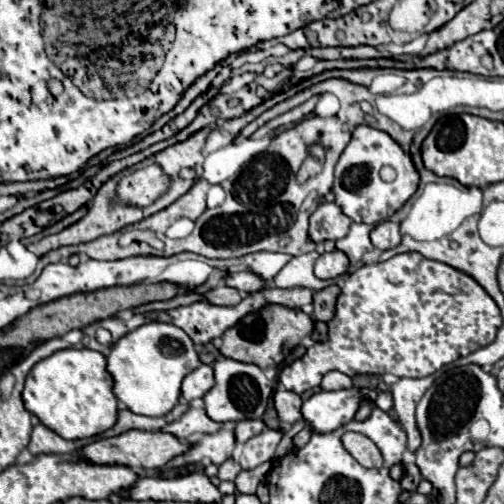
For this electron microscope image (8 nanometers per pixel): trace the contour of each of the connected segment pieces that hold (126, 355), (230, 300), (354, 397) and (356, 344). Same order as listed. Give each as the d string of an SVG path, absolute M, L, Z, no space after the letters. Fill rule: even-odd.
M149 322L119 338L109 356L107 370L111 372L115 396L135 414L165 416L175 408L181 396L183 378L201 364L193 340L177 326L163 322Z
M219 286L219 288L213 288L205 294L205 300L209 304L215 304L215 306L235 306L241 302L241 294L235 290L235 288L229 288L229 286Z
M349 388L339 392L317 392L301 406L301 416L307 426L317 432L333 432L353 420L361 400L375 400L377 392L367 388Z
M405 252L405 254L397 254L385 262L379 262L379 264L373 264L373 266L361 266L357 268L353 274L349 274L343 282L343 288L341 288L341 296L337 300L337 314L335 318L329 322L329 340L325 344L317 344L317 346L309 346L307 352L291 362L289 366L285 366L281 370L281 376L279 376L279 382L295 392L295 394L303 394L305 390L311 390L311 388L317 388L321 384L321 378L331 372L331 370L339 370L339 372L345 372L347 376L355 376L355 374L395 374L395 376L407 376L407 378L423 378L423 376L429 376L433 372L437 372L441 366L449 364L449 362L455 362L457 358L461 356L467 356L487 344L491 344L495 340L495 334L497 334L497 328L501 326L501 314L497 312L497 304L495 300L479 286L477 280L473 280L471 276L467 276L465 272L459 272L457 268L451 268L449 264L443 264L443 262L435 262L435 260L427 260L425 256L421 256L419 252Z

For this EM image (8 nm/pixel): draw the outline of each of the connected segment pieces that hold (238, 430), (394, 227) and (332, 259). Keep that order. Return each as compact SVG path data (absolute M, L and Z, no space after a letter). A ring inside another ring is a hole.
M241 420L237 422L235 426L235 440L237 442L247 442L249 438L257 436L259 432L265 430L265 424L263 420Z
M391 220L377 224L377 226L371 230L371 242L373 242L373 246L379 248L379 250L395 248L395 246L401 242L399 224L395 224L395 222L391 222Z
M337 248L333 252L321 254L315 262L315 276L321 280L343 276L347 270L349 270L349 258Z

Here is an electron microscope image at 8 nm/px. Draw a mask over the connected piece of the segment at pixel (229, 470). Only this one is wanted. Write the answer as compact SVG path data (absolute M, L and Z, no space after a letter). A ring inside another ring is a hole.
M231 458L231 460L225 460L221 466L219 466L219 480L235 480L235 476L241 472L241 466Z

